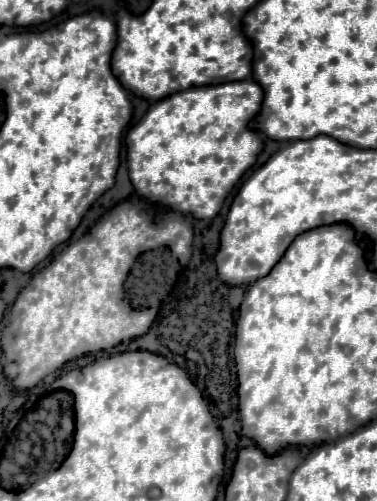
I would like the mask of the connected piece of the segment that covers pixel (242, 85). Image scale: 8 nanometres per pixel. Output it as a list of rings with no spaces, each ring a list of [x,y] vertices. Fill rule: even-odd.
[[[242,79],[222,85],[190,87],[162,101],[156,101],[148,109],[146,117],[126,135],[130,181],[136,193],[154,205],[164,205],[196,219],[214,217],[232,187],[238,183],[244,171],[256,163],[258,155],[262,153],[262,137],[258,131],[250,129],[250,121],[256,119],[256,115],[260,113],[262,97],[264,91],[256,81]]]

